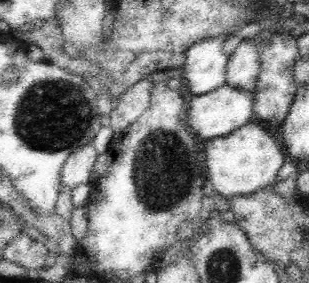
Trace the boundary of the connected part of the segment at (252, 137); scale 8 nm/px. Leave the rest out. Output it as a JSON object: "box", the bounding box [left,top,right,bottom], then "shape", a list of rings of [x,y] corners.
{"box":[204,120,287,198],"shape":[[[257,120],[224,135],[223,139],[207,141],[204,159],[209,171],[207,179],[223,198],[247,196],[275,183],[279,168],[287,160],[286,151],[277,139],[271,137]]]}

